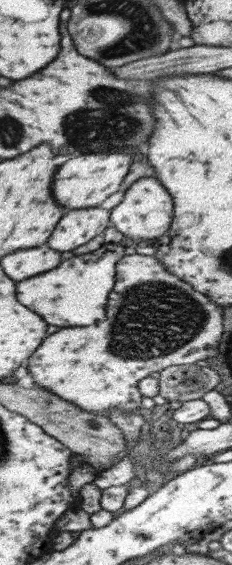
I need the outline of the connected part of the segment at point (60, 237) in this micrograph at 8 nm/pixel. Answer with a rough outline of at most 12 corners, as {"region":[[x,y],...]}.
{"region":[[70,210],[45,244],[72,251],[101,234],[109,210]]}

